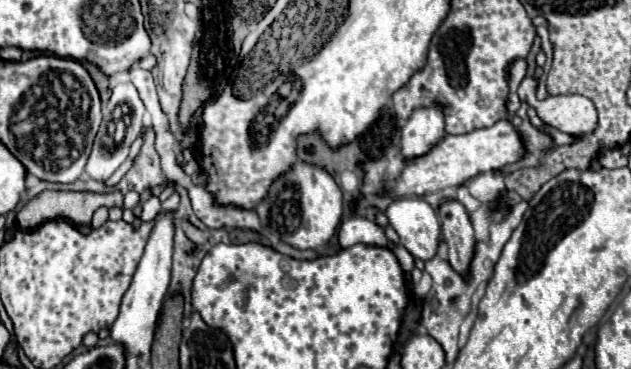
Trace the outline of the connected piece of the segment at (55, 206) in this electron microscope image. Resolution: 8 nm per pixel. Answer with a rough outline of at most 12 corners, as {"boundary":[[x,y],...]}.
{"boundary":[[44,190],[18,210],[22,228],[66,218],[88,224],[96,208],[122,206],[106,194]]}

